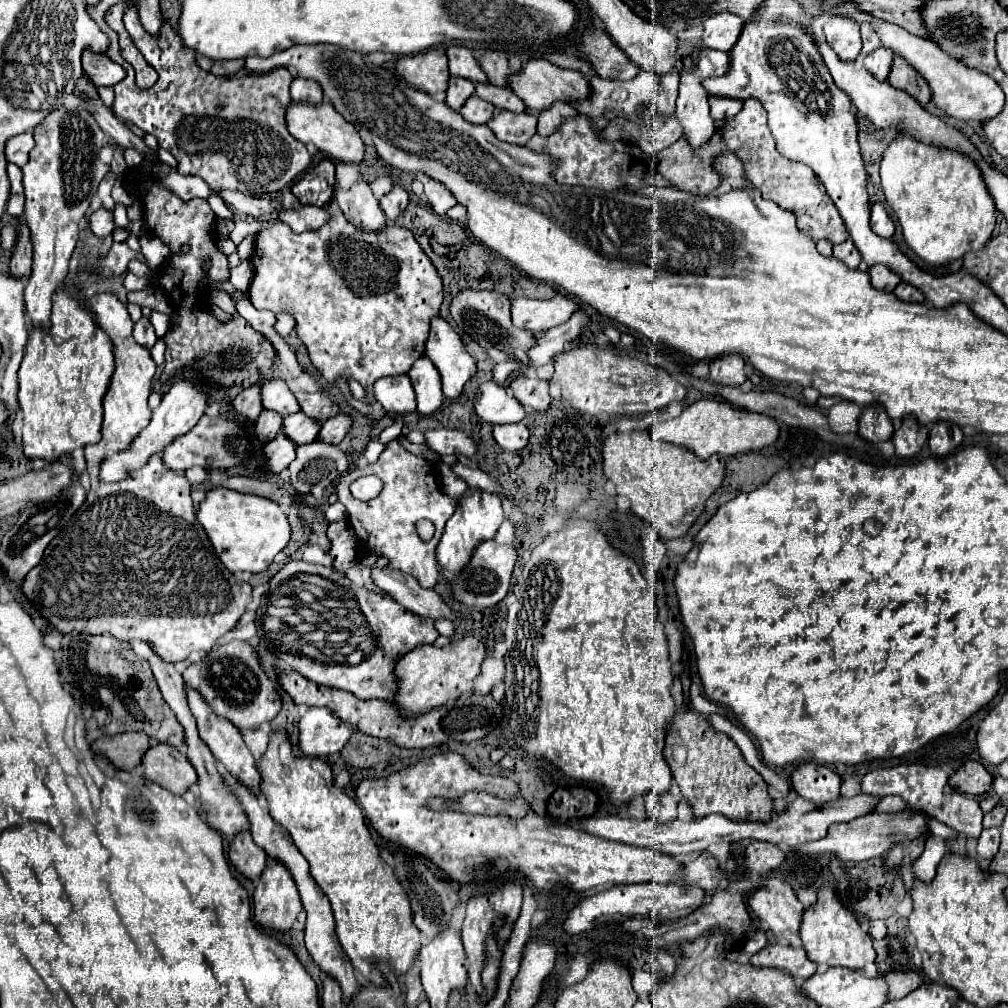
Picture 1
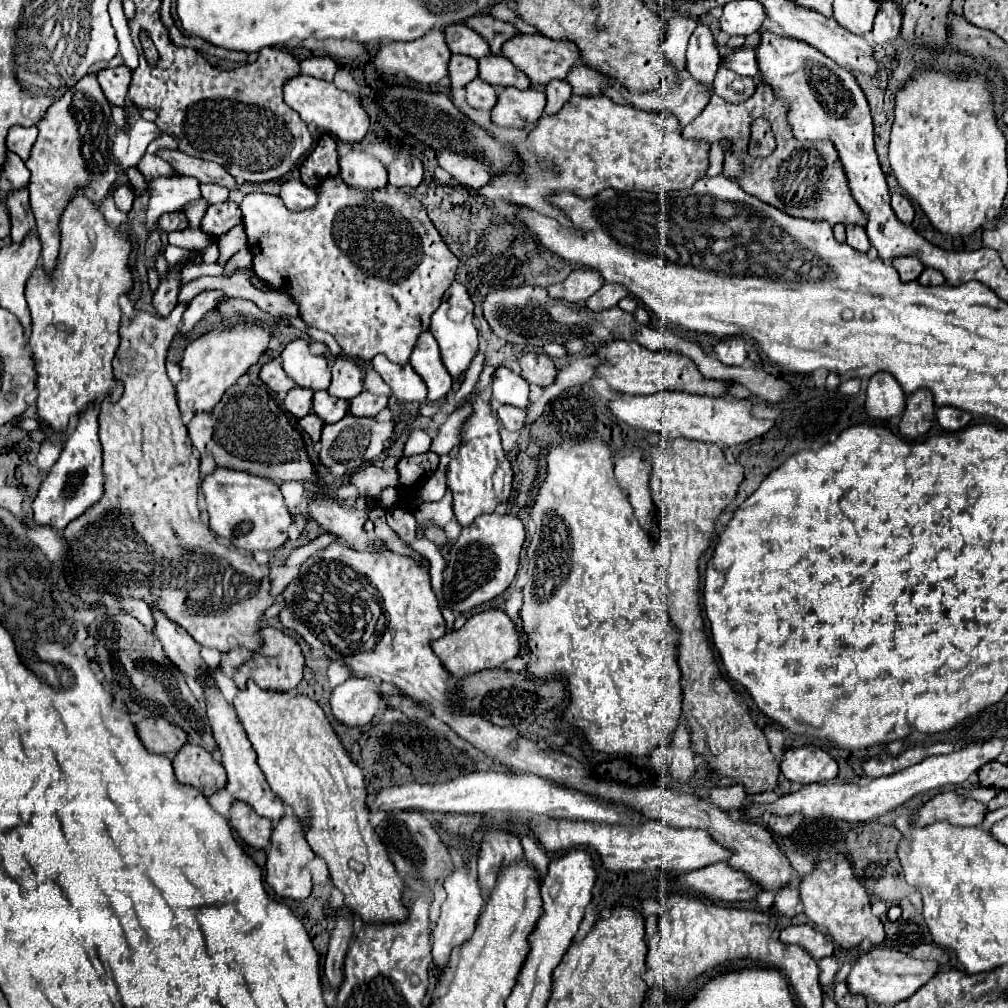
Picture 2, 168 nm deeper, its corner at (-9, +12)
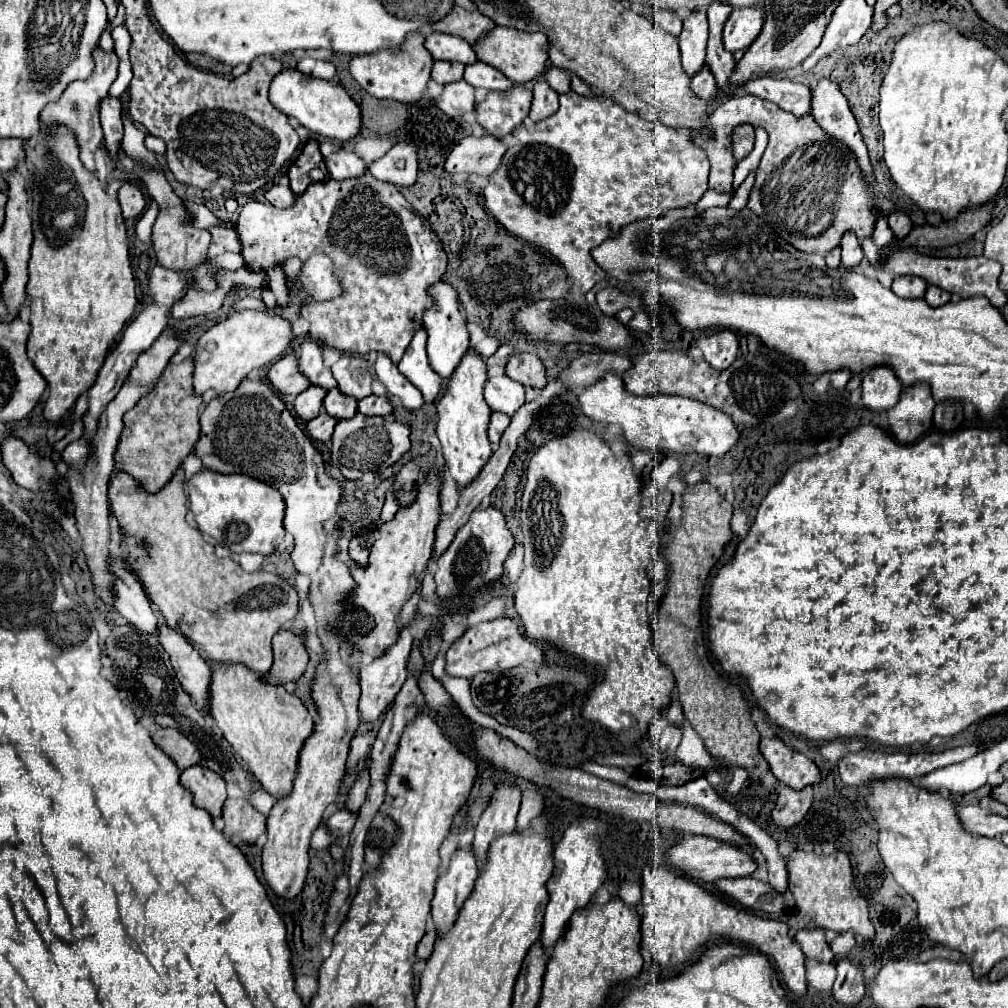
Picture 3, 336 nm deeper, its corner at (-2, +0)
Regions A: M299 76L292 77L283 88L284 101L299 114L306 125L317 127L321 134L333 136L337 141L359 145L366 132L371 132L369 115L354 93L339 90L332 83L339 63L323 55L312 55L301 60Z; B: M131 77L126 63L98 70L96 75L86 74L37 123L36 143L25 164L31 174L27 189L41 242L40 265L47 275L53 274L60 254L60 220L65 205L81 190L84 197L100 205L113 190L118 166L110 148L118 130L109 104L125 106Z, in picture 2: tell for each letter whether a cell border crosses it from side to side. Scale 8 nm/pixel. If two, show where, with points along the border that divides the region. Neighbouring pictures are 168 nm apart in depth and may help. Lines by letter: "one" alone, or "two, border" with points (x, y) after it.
A: two, border (301, 73), (316, 77), (331, 82)
B: two, border (96, 75), (101, 91), (109, 103)

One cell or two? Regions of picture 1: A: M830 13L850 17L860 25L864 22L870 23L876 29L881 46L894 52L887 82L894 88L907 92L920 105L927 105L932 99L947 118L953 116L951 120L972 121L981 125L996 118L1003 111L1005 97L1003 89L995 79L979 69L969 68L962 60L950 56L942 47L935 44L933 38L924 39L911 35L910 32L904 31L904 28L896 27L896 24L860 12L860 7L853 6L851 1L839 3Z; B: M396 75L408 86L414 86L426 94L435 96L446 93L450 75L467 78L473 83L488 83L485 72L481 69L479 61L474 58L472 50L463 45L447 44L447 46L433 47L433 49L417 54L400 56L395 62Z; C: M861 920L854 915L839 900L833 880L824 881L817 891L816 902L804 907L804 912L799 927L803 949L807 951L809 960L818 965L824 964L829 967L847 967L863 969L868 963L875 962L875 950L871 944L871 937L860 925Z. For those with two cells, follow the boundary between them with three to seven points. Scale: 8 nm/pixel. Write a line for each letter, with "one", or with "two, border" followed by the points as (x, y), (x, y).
A: two, border (894, 55), (898, 54), (906, 59), (925, 78), (932, 98)
B: two, border (445, 47), (447, 67), (450, 74)
C: one

